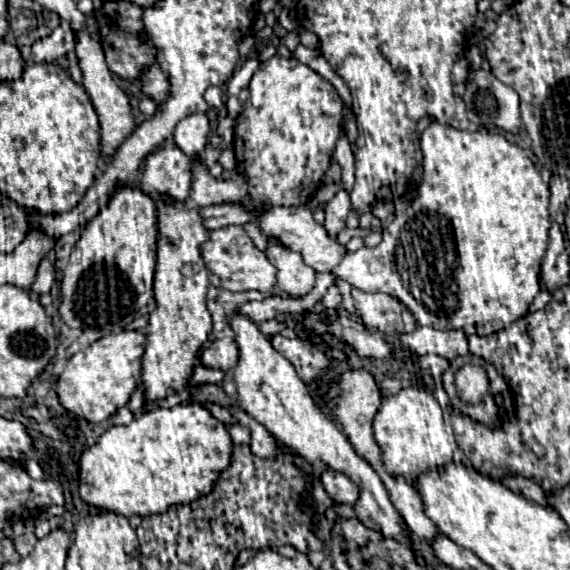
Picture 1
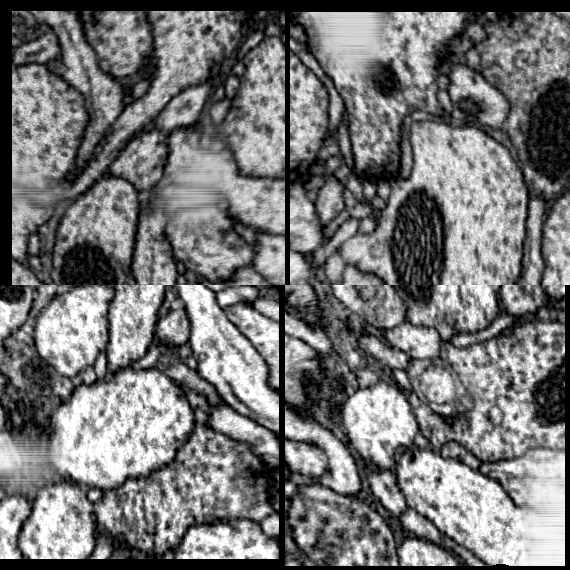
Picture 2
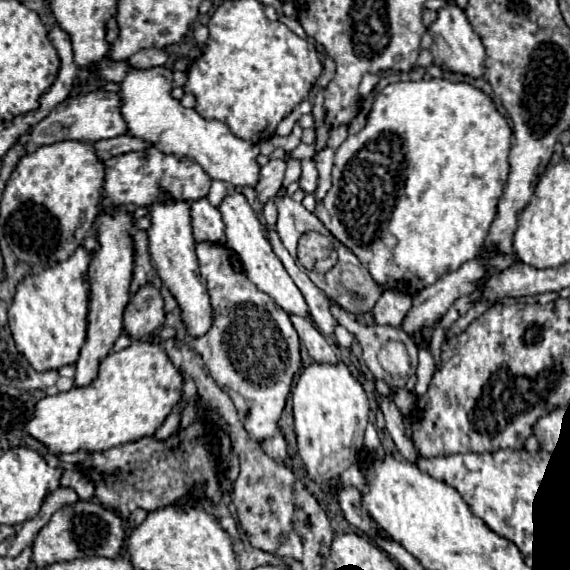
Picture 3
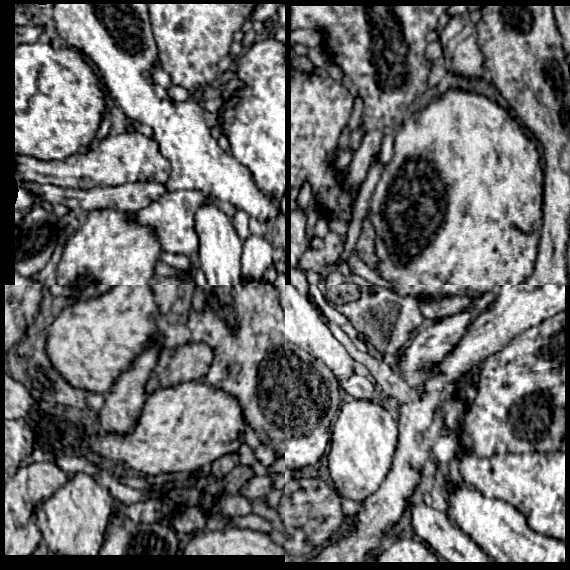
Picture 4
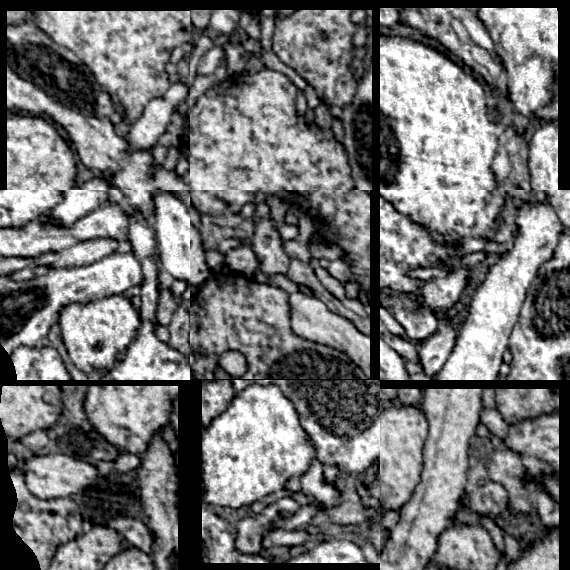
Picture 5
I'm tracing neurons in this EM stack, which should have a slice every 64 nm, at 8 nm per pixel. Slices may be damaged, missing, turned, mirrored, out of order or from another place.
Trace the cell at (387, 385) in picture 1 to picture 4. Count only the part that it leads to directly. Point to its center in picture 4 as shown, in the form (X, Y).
(360, 388)

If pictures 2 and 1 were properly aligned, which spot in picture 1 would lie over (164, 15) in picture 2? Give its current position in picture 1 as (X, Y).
(161, 33)

